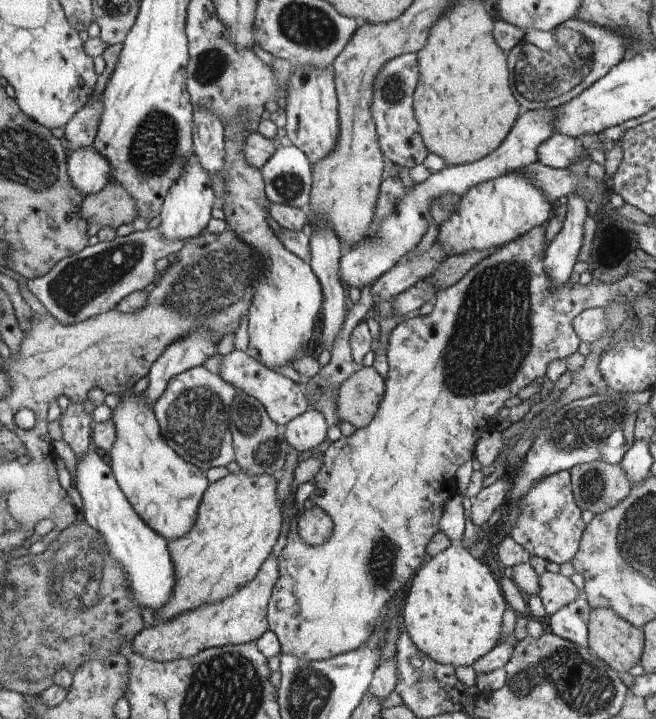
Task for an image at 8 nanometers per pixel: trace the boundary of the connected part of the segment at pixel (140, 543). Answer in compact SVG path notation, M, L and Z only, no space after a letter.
M88 450L82 458L76 456L76 460L78 462L74 484L82 498L82 516L88 525L91 525L94 530L98 530L104 536L111 555L124 566L128 586L131 588L131 592L135 594L136 600L140 602L140 606L152 610L156 617L157 613L160 612L160 608L171 599L172 591L175 588L175 565L172 564L169 543L135 511L135 507L128 500L126 493L120 488L118 481L115 479L115 473L112 472L105 454Z

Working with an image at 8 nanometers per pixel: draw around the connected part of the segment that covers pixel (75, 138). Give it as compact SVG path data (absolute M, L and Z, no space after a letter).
M104 92L95 99L92 96L92 100L88 100L88 104L76 112L71 122L66 123L62 138L68 140L68 148L73 151L93 144L102 116L102 96Z

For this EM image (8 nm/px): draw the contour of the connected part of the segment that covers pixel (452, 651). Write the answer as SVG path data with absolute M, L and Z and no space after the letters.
M454 545L429 557L428 564L416 572L409 585L402 627L416 648L440 664L470 666L496 646L500 636L504 596L490 568L474 558L469 549Z

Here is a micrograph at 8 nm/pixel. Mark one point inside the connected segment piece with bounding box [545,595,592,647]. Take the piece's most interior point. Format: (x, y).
(570, 622)

